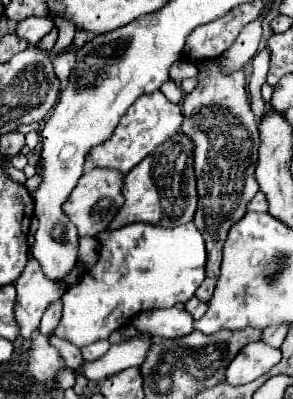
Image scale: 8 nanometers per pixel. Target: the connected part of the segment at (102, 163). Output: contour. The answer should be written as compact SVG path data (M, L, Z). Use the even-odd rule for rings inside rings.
M160 90L152 94L142 94L124 114L114 134L104 144L92 148L88 158L100 168L114 168L114 170L120 170L122 174L128 174L158 144L162 144L166 138L176 134L180 126L182 126L182 110L178 104L172 104Z

